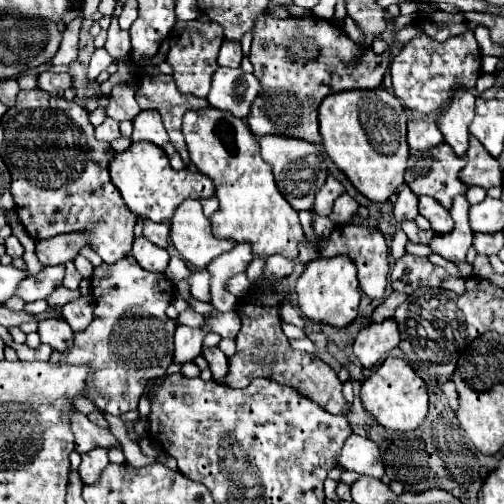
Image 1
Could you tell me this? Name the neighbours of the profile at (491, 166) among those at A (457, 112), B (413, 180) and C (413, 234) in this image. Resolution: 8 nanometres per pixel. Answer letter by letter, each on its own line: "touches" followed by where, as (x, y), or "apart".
A: touches (467, 145)
B: touches (460, 172)
C: apart

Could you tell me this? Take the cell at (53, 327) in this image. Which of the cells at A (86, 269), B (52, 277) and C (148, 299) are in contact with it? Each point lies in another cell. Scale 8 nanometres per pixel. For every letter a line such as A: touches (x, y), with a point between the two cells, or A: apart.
A: apart
B: apart
C: touches (72, 343)

